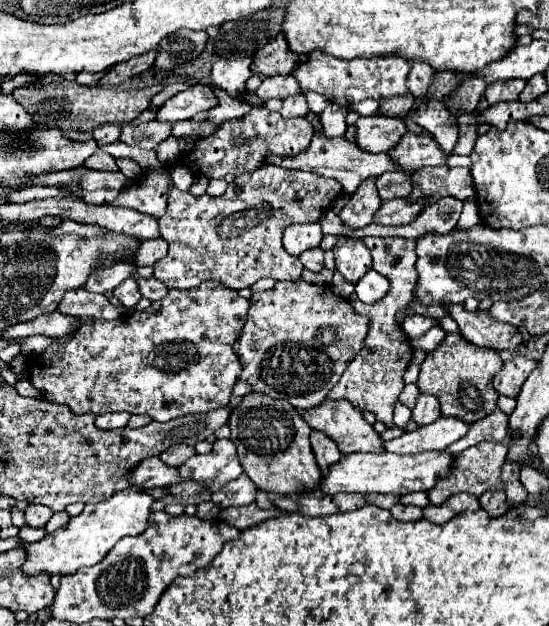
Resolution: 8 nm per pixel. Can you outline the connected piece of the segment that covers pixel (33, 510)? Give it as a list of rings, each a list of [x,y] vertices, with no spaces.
[[[31,504],[25,510],[25,522],[29,526],[35,526],[35,528],[45,528],[45,524],[49,522],[51,516],[53,516],[53,510],[51,508],[45,508],[41,504]]]

